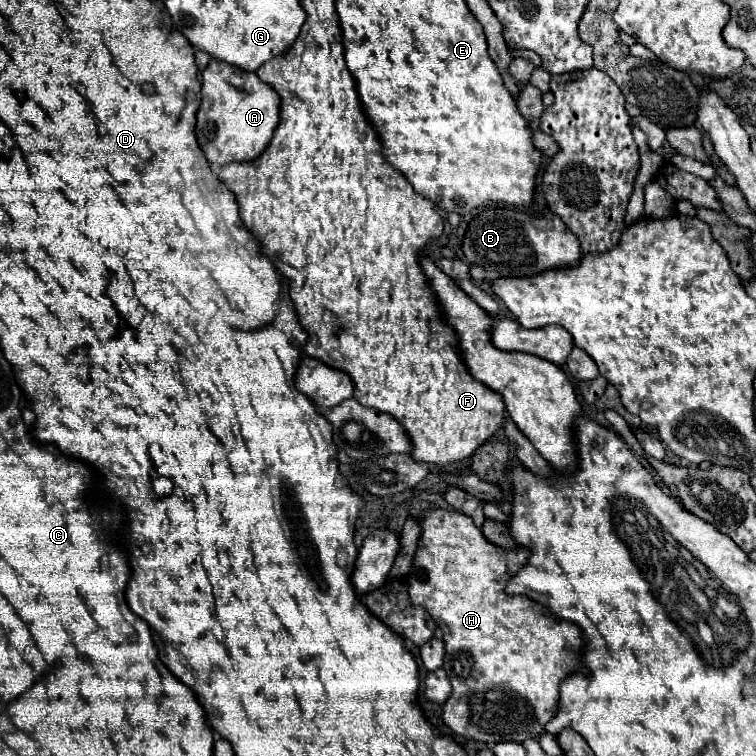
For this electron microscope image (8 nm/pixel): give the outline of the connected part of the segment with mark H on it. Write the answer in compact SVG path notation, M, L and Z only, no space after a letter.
M438 508L438 510L430 510L422 520L422 536L420 536L420 544L418 544L418 550L414 554L414 566L408 574L408 582L410 582L410 598L412 598L412 604L416 606L424 606L430 616L436 620L436 624L442 628L444 632L444 644L446 644L446 656L444 656L444 670L452 682L452 694L450 698L446 700L444 704L444 712L442 712L442 718L444 722L456 732L456 734L462 734L466 738L472 738L472 740L478 740L478 742L484 742L484 744L498 744L498 742L524 742L528 738L540 738L542 734L546 734L544 726L556 716L558 712L558 702L560 702L560 684L566 680L566 676L574 674L574 672L582 672L588 676L588 668L584 666L584 634L582 630L568 622L568 620L562 620L558 616L550 616L546 610L540 608L538 602L534 602L532 598L524 596L524 594L506 594L506 584L508 580L522 568L522 564L526 562L526 558L530 556L530 550L528 548L520 548L520 546L514 546L512 550L500 550L500 546L492 546L492 542L486 542L482 530L472 522L472 518L460 514L460 512L454 512L454 510L444 510L444 508Z

